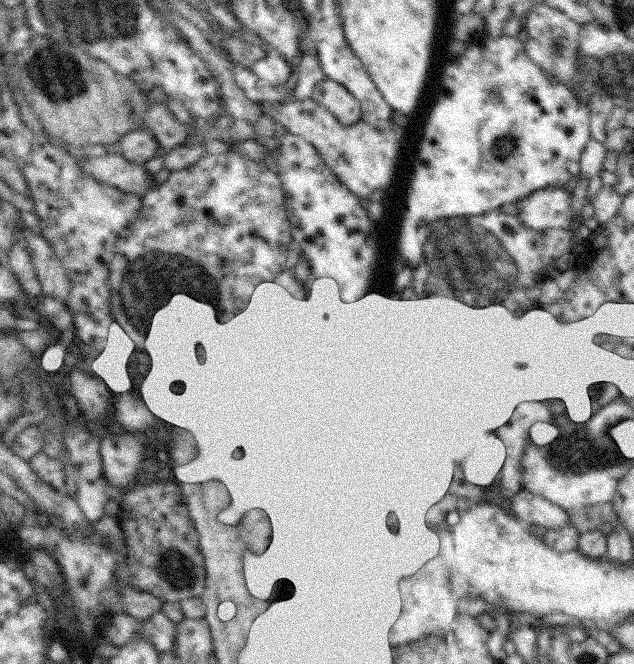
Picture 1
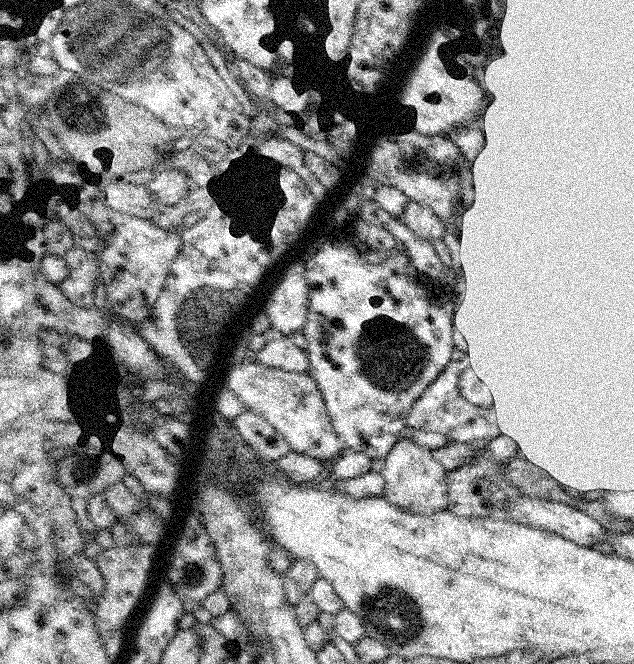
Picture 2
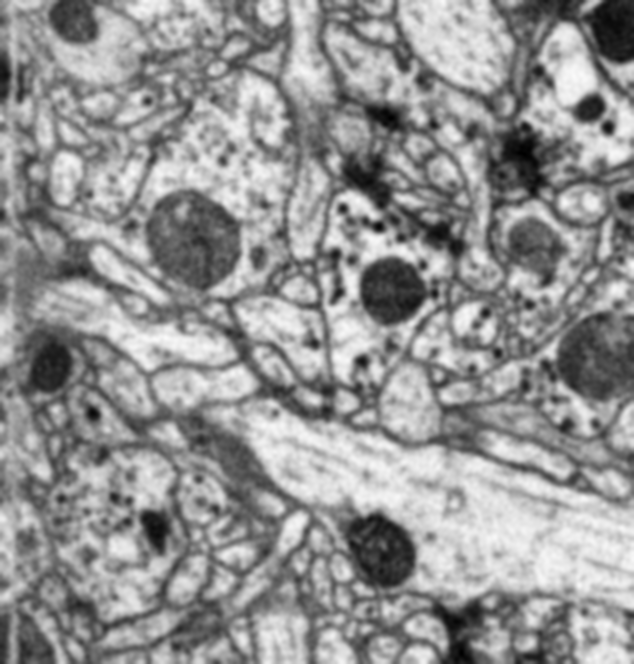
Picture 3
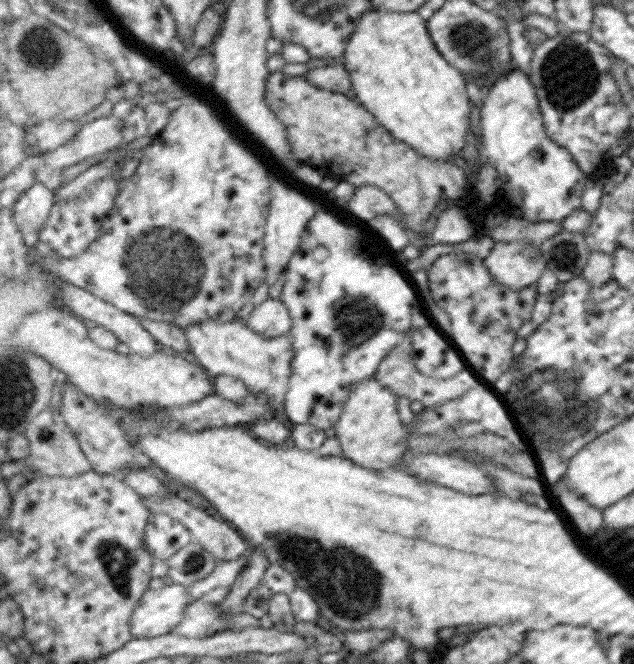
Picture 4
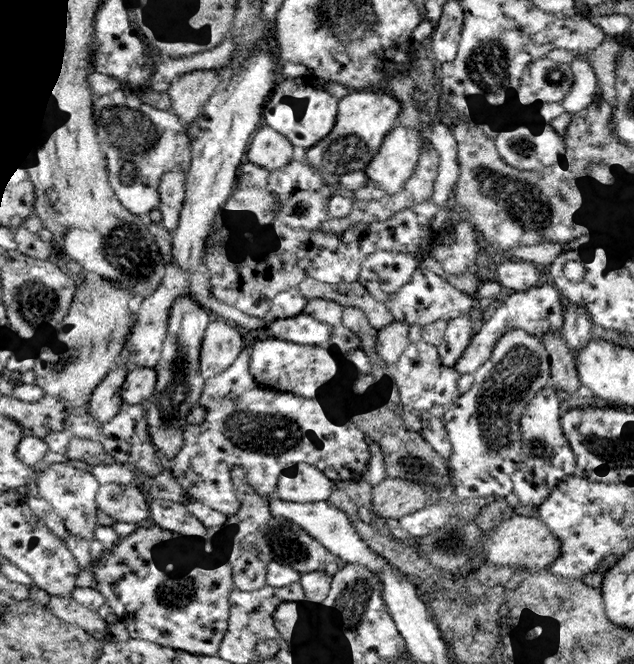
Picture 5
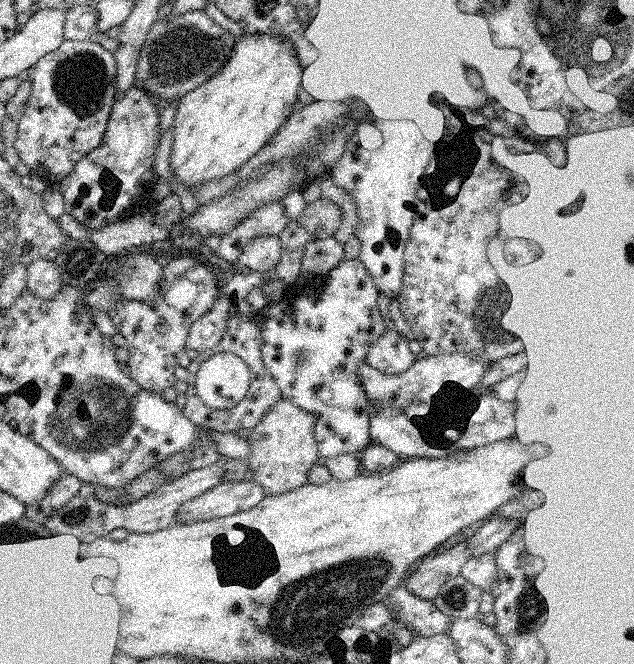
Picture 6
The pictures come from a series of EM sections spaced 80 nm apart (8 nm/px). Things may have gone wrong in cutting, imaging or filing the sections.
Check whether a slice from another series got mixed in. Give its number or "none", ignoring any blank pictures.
5

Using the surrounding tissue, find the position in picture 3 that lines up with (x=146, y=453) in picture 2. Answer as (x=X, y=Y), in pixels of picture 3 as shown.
(x=107, y=354)

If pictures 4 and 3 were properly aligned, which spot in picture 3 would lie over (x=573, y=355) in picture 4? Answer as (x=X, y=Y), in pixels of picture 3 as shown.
(x=629, y=304)

